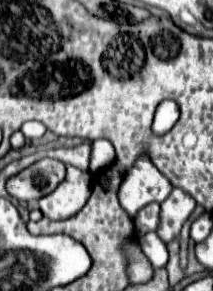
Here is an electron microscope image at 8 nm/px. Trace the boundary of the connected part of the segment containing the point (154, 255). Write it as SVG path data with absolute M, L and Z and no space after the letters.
M150 231L150 233L140 237L140 247L142 247L144 255L150 259L154 269L160 269L160 267L166 265L166 261L168 261L166 245L164 245L164 241L154 231Z

